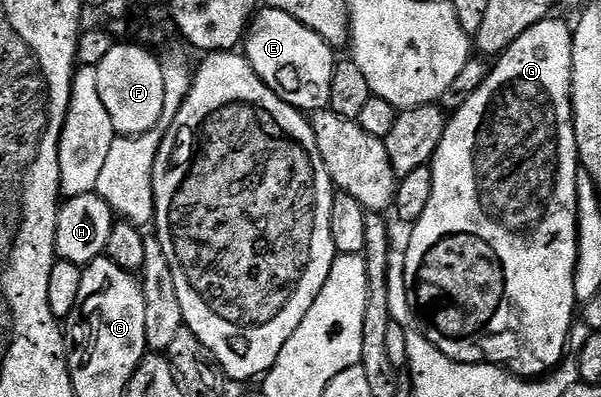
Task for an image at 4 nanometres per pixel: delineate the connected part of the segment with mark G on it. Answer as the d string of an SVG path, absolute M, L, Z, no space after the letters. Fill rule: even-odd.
M546 18L525 30L516 38L501 55L494 61L493 67L488 71L486 78L481 82L481 86L470 96L460 103L459 109L450 113L445 127L443 127L443 137L431 157L430 169L433 180L433 188L429 194L428 205L421 214L421 218L416 220L412 230L412 240L408 242L408 250L404 254L404 288L407 291L407 306L410 315L415 315L415 320L425 329L427 341L439 352L444 352L451 360L456 360L462 364L498 364L501 368L506 368L508 372L514 372L516 376L524 378L539 378L544 375L546 368L551 368L554 364L559 364L563 360L563 351L567 348L567 335L571 332L571 323L577 320L577 299L574 292L574 272L575 264L578 262L578 234L579 225L576 223L576 208L579 205L581 187L579 187L579 172L581 173L581 161L579 159L579 143L575 137L575 117L571 114L571 67L573 66L573 32L570 27L566 28L559 20Z

